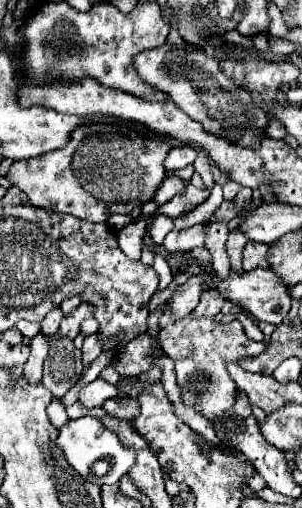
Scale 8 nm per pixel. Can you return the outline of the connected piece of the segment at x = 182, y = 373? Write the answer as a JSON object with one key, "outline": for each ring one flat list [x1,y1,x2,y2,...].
{"outline":[[165,314,159,326,159,344,163,352,175,362,177,386,181,388,181,400,185,406,195,408,207,420,221,418,221,414,225,414,237,398,237,384,227,372,227,364,237,364,241,358,259,356,265,350,265,342,247,338,239,320,233,320,229,324,215,324,211,318,195,320,187,316,179,322,173,322,173,318]]}

